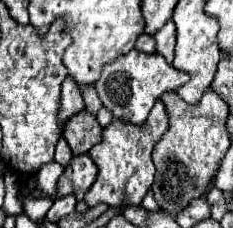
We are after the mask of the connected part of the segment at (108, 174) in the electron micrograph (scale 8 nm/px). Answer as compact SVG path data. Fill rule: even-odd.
M160 100L154 104L148 120L142 126L130 126L130 124L112 120L112 124L102 134L102 142L90 150L90 158L98 166L98 178L90 186L90 190L84 194L84 202L88 206L108 204L110 208L118 208L120 204L138 206L142 198L148 194L148 190L152 188L152 180L156 172L152 162L152 150L162 140L168 126L170 124Z

